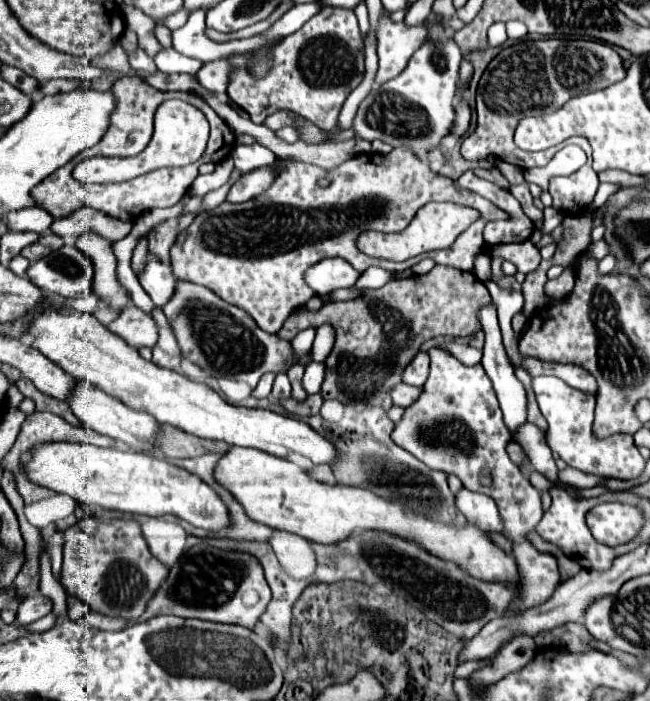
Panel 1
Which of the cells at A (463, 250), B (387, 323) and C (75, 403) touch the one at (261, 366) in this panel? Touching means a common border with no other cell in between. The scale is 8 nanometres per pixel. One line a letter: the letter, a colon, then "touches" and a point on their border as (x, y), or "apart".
A: touches (230, 303)
B: touches (282, 338)
C: apart

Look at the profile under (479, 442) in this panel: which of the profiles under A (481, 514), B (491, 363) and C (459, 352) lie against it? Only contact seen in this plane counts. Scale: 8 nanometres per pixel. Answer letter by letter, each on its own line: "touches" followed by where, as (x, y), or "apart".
A: touches (493, 500)
B: touches (497, 400)
C: touches (458, 358)

